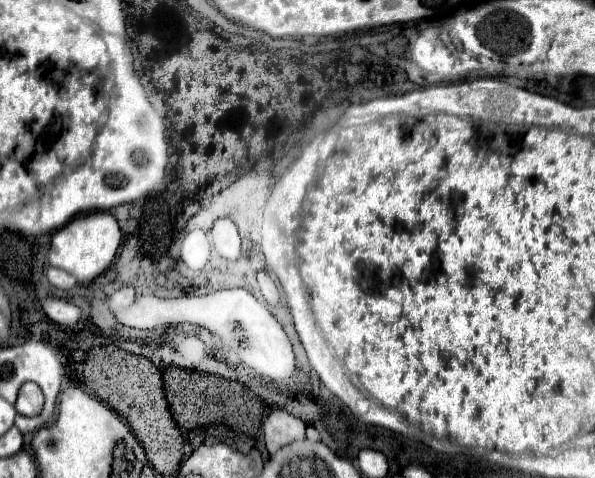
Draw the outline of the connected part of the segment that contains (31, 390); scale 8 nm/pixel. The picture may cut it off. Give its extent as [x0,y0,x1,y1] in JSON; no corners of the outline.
[16,385,44,417]

